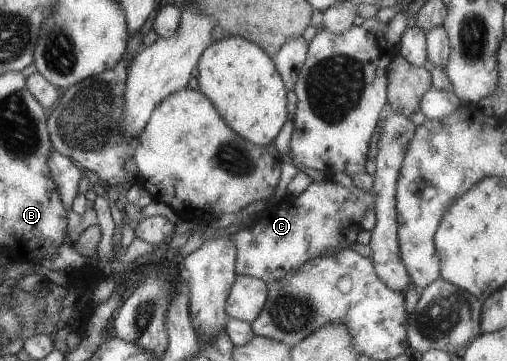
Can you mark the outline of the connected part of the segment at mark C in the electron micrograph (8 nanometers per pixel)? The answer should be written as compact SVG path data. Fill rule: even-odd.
M333 179L313 181L300 196L286 195L277 203L269 205L264 213L252 217L246 227L230 235L236 247L235 271L237 275L248 275L268 282L286 278L290 272L298 270L312 258L328 256L339 250L350 249L360 234L361 220L368 211L374 211L376 198L373 190L364 191L356 186L348 188Z

